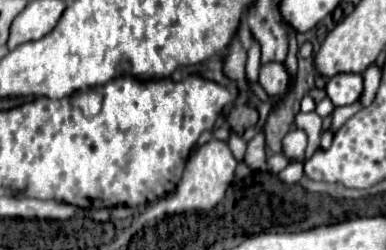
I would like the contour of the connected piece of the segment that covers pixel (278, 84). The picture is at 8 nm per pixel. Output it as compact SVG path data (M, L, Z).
M266 63L260 69L260 85L270 97L276 97L286 91L288 87L288 71L282 63Z

